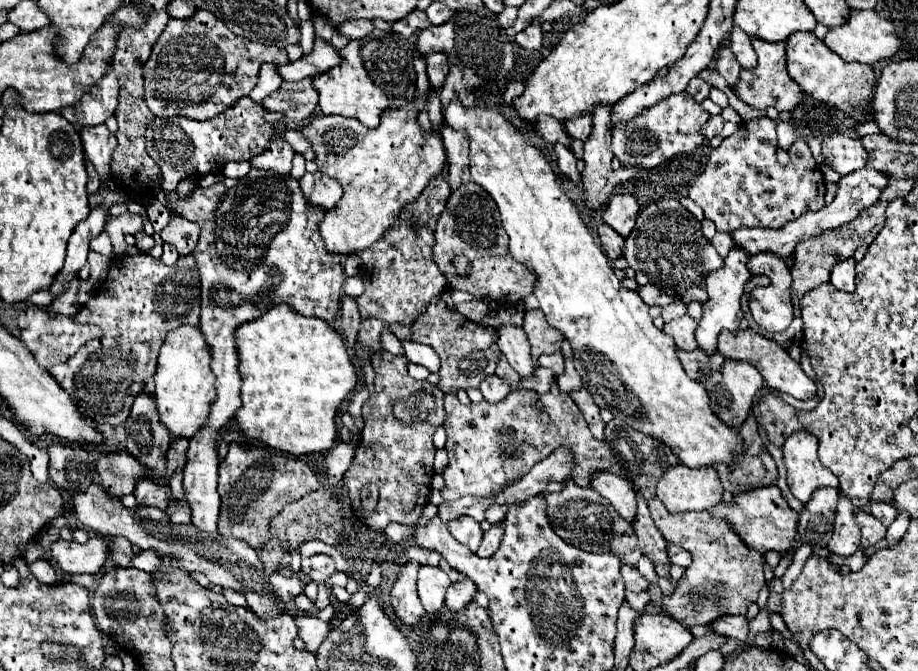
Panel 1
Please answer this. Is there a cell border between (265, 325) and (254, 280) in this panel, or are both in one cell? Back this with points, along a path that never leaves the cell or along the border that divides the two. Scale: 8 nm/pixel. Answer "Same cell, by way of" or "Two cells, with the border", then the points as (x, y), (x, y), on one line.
Two cells, with the border (239, 373), (238, 355), (234, 342), (234, 332), (238, 326), (260, 318), (270, 308), (283, 303), (298, 312), (298, 314), (319, 318)

